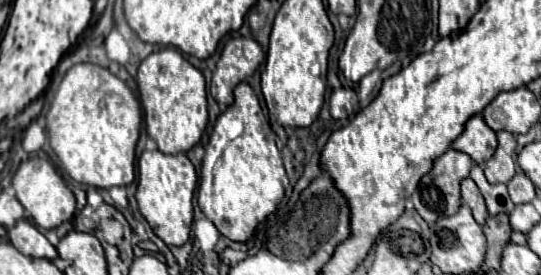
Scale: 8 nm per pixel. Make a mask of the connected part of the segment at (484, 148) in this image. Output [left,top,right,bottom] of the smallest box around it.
[451,115,497,161]

